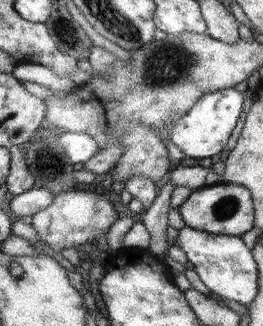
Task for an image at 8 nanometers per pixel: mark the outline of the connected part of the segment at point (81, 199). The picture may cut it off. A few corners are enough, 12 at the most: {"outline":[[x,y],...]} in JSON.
{"outline":[[70,190],[27,219],[60,252],[105,235],[106,196]]}

